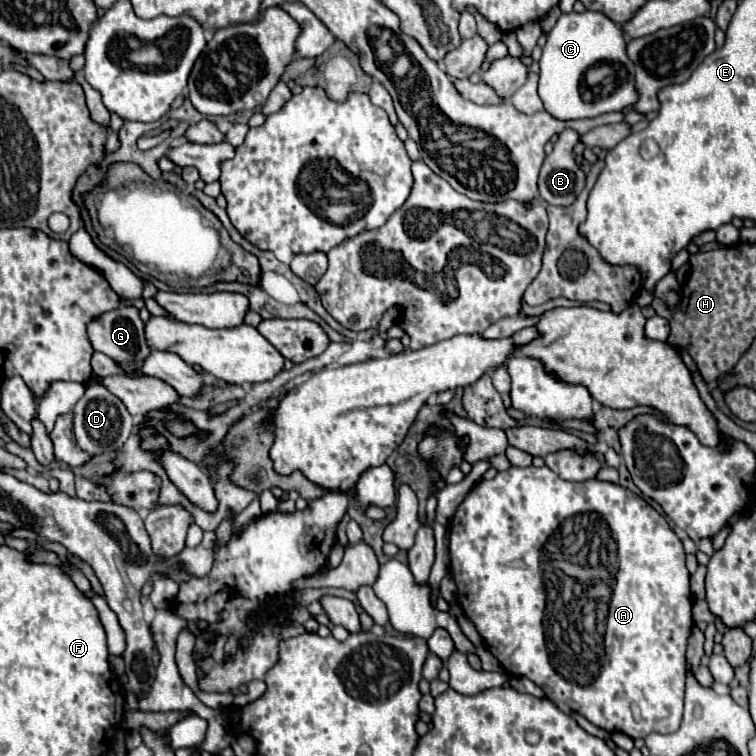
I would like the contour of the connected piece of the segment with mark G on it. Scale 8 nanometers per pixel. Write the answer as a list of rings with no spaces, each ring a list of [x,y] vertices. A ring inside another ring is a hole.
[[[122,306],[122,308],[104,312],[98,318],[94,318],[88,324],[88,338],[90,338],[94,350],[110,356],[126,374],[134,372],[134,370],[130,370],[130,362],[142,362],[142,358],[146,358],[146,354],[150,354],[150,348],[146,346],[146,338],[142,338],[142,320],[138,316],[138,310],[132,306],[130,308]],[[122,362],[126,362],[126,366],[122,366]]]

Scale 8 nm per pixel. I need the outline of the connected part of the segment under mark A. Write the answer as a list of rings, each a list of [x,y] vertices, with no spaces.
[[[510,466],[492,480],[480,480],[466,494],[448,532],[458,604],[508,674],[530,678],[562,712],[580,712],[608,732],[644,738],[650,732],[678,730],[684,706],[684,654],[694,626],[690,572],[680,538],[644,498],[596,478],[568,482],[548,466]]]

